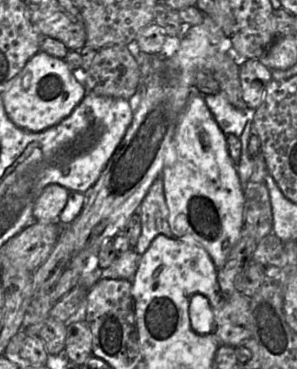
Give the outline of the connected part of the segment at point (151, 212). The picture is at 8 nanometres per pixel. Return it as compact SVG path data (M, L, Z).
M159 176L153 182L136 210L141 219L141 234L133 249L139 255L145 253L156 236L173 237L168 222L168 211L164 196L163 180Z

